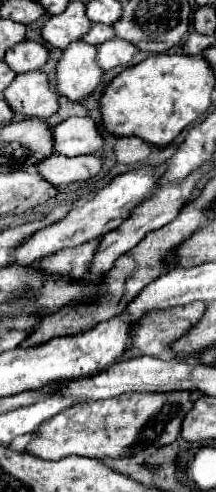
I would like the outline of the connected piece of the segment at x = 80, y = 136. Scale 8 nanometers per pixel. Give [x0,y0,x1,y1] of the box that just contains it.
[54,116,104,156]

